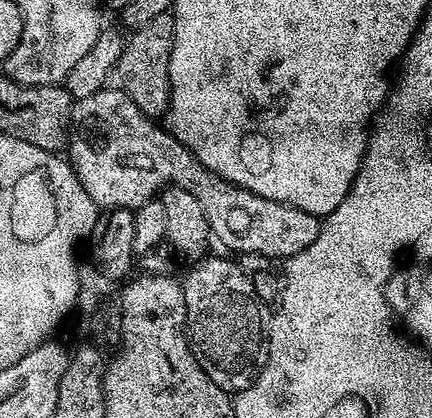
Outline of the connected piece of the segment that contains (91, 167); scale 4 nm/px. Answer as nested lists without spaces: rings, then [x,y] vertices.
[[[103,88],[92,92],[92,96],[71,101],[68,119],[69,150],[68,161],[75,176],[80,180],[84,192],[92,196],[98,207],[107,211],[139,210],[145,202],[155,201],[156,195],[173,183],[190,192],[200,202],[211,235],[238,254],[259,254],[262,258],[285,260],[308,248],[308,244],[316,240],[320,229],[319,215],[300,212],[300,208],[292,208],[286,202],[261,198],[244,188],[233,186],[210,170],[205,170],[195,160],[193,152],[186,149],[169,129],[162,127],[161,130],[147,114],[142,114],[140,108],[136,108],[136,104],[132,104],[132,96],[117,88]]]

